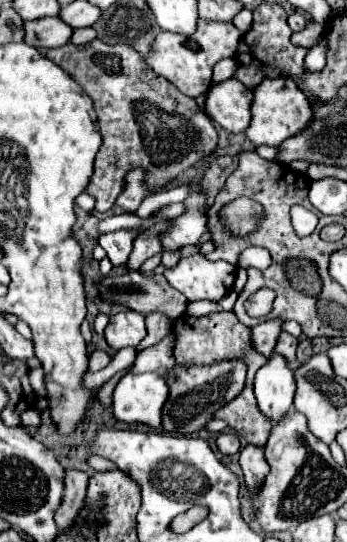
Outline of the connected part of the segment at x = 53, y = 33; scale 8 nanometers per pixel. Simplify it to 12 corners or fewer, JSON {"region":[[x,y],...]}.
{"region":[[60,17],[24,23],[30,47],[62,47],[72,27]]}

